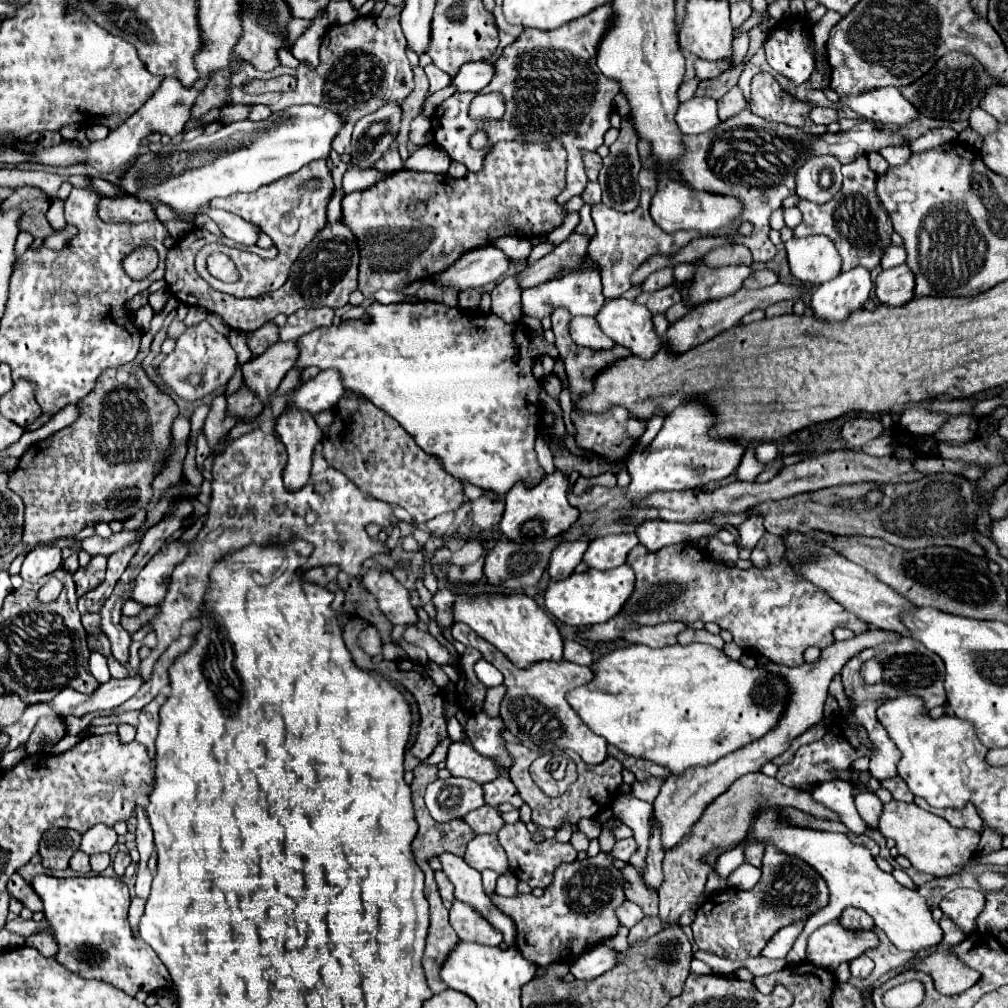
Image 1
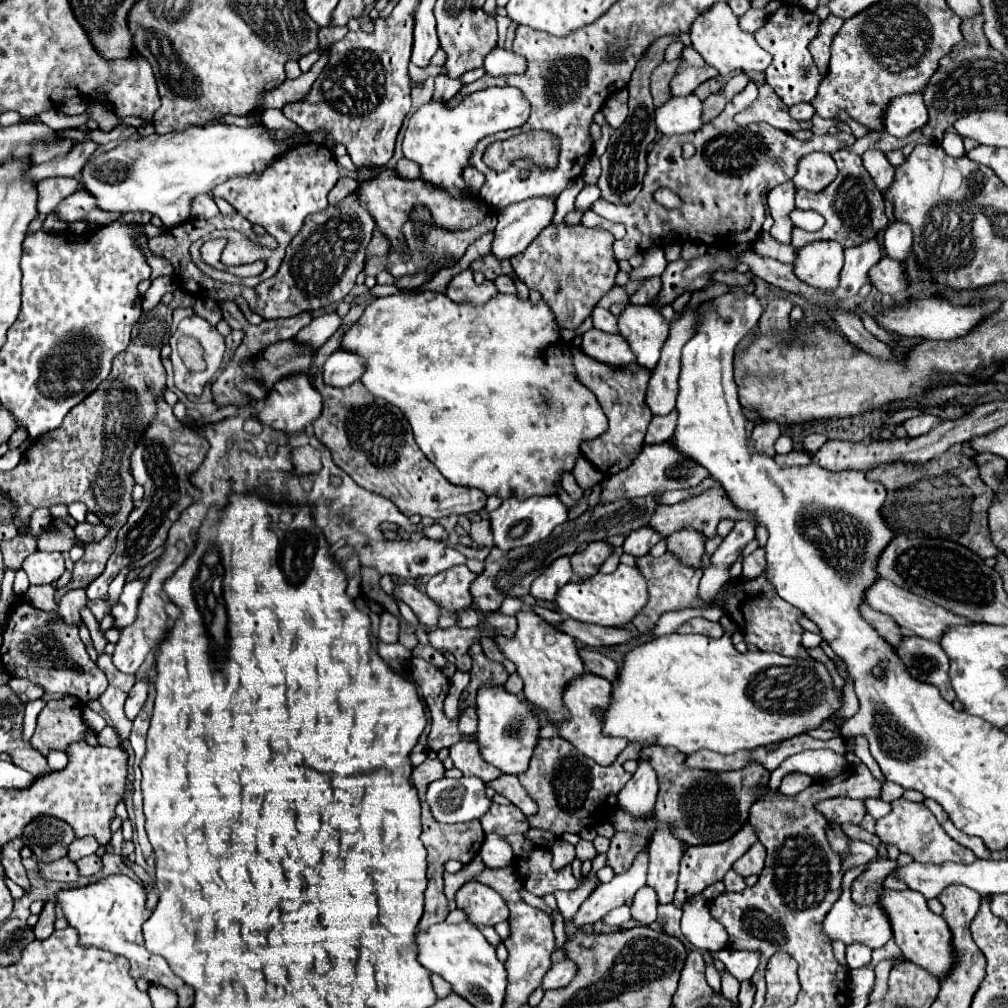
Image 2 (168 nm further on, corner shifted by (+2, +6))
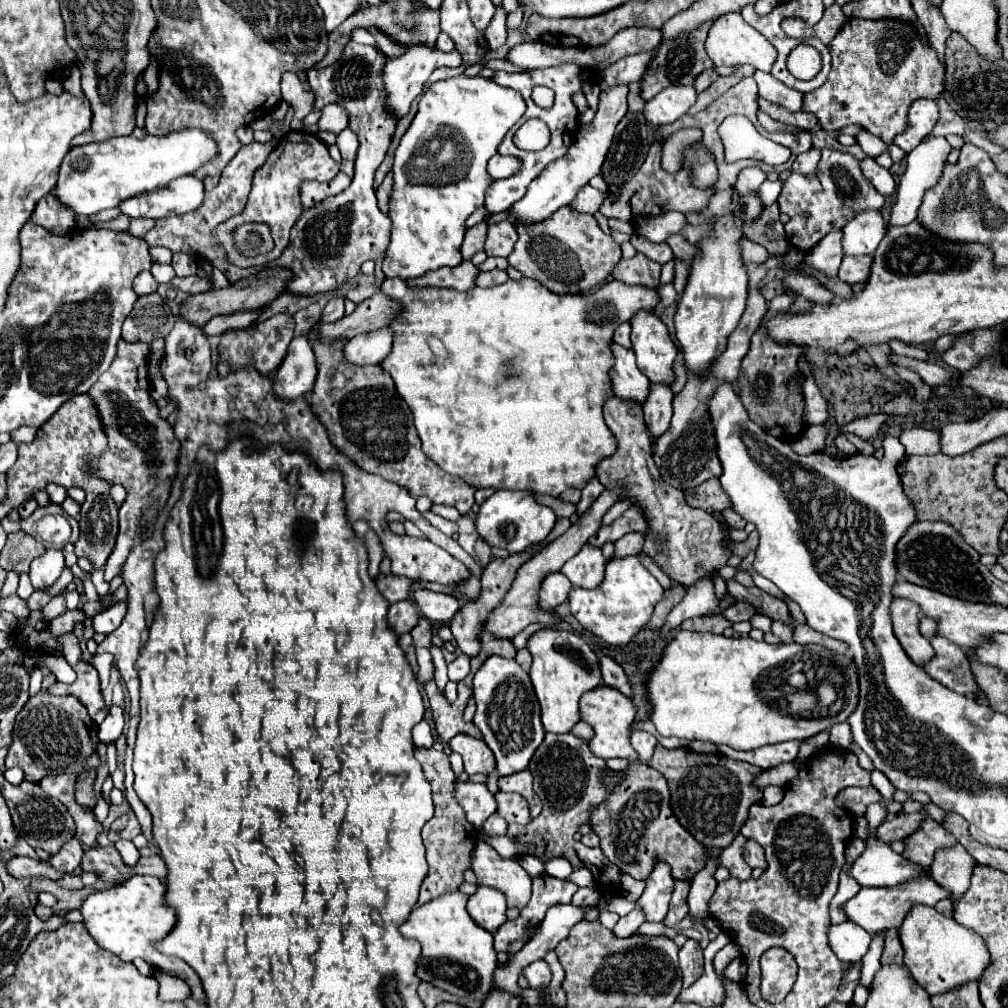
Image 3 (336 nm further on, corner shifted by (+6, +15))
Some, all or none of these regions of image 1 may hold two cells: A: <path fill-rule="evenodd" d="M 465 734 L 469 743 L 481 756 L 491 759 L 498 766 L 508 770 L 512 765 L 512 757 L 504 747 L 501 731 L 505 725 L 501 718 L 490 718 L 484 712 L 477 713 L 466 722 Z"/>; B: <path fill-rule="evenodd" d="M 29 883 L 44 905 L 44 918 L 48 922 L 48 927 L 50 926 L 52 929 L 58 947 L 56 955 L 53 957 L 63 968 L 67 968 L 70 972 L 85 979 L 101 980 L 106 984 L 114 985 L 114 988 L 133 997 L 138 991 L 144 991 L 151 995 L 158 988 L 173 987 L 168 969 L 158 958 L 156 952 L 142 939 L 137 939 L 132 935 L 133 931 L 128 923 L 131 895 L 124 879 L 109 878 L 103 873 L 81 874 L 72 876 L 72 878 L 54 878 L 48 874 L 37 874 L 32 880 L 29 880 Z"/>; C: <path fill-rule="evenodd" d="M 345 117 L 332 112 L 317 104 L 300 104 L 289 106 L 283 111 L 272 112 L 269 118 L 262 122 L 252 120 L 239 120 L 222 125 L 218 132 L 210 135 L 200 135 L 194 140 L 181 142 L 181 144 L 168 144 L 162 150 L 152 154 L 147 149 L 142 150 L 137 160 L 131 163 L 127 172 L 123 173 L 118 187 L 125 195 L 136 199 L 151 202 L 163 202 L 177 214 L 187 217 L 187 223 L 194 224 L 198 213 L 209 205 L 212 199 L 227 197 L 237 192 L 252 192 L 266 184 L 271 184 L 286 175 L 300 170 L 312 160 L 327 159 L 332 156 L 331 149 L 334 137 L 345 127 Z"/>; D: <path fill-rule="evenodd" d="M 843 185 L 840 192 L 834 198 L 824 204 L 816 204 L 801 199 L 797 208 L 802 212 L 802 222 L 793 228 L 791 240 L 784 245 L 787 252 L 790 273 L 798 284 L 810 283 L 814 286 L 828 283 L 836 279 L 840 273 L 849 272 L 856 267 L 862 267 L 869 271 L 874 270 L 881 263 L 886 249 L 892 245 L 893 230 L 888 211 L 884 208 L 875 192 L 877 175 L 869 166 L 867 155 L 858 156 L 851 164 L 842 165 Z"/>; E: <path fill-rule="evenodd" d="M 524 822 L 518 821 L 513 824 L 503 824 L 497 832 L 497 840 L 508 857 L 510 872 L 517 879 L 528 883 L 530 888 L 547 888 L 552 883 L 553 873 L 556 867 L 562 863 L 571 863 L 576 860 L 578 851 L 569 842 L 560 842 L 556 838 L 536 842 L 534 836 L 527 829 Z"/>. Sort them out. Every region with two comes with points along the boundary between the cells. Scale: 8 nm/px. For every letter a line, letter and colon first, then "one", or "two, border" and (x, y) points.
A: one
B: one
C: one
D: two, border (794, 237), (811, 234), (826, 235), (837, 249), (840, 257), (841, 272)
E: one

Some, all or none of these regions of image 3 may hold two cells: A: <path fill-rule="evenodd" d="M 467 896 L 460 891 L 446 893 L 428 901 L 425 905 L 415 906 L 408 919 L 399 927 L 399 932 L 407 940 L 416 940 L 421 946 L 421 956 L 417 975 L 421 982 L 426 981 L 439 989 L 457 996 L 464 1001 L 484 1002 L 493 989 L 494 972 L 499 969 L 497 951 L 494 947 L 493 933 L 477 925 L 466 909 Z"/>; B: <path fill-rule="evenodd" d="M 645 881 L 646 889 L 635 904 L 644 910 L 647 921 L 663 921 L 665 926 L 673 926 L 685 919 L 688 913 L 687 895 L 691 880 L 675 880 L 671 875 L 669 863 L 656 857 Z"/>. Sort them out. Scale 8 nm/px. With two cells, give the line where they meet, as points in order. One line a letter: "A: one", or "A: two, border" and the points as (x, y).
A: one
B: two, border (675, 880), (669, 901), (663, 922)

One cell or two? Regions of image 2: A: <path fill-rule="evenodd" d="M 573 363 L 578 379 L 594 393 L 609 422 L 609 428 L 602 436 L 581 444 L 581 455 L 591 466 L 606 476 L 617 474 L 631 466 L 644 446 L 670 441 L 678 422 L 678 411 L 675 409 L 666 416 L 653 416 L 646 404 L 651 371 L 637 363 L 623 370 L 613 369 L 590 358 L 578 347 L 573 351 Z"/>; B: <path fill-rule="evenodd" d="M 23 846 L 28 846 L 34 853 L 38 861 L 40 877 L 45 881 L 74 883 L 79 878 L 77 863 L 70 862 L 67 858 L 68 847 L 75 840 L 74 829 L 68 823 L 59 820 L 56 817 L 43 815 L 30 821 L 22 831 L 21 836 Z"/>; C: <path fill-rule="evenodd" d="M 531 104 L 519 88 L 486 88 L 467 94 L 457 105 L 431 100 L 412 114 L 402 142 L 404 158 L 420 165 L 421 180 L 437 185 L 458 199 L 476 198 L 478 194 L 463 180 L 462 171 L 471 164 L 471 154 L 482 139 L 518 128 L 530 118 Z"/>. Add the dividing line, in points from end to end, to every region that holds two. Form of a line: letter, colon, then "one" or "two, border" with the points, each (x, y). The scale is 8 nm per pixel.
A: two, border (652, 415), (645, 429), (643, 438), (645, 445)
B: two, border (66, 857), (63, 856), (52, 861), (39, 862)
C: one

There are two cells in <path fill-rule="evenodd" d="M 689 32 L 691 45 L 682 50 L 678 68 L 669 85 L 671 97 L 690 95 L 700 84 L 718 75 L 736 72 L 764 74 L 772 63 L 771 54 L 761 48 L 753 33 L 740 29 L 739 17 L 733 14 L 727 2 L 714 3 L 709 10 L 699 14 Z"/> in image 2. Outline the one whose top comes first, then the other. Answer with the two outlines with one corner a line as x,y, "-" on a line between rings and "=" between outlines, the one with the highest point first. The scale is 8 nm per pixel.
727,2
714,3
709,10
699,14
689,27
689,32
691,46
702,56
703,61
716,68
719,75
736,72
764,74
772,63
771,54
761,48
753,33
740,29
739,17
733,14
=
685,46
676,73
669,85
670,95
671,97
690,95
700,84
718,75
716,68
703,61
702,56
694,50
693,46

